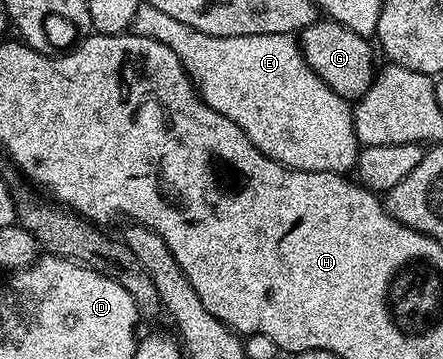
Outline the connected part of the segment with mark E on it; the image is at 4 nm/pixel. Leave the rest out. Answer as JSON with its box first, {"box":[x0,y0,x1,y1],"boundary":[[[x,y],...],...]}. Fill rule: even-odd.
{"box":[201,35,361,175],"boundary":[[[292,35],[217,38],[213,42],[213,53],[219,60],[239,60],[245,74],[231,78],[245,78],[245,82],[217,92],[201,92],[202,100],[209,108],[221,112],[221,116],[229,116],[264,156],[288,170],[346,175],[356,169],[361,147],[355,138],[352,103],[337,96],[337,92],[309,68]]]}

